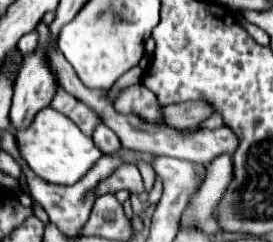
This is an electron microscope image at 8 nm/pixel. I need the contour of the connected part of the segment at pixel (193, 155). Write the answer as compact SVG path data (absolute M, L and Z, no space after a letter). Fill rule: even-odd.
M41 20L37 26L35 26L35 32L39 34L39 46L43 48L45 52L45 58L47 58L47 64L49 68L53 70L59 86L73 94L77 100L85 102L101 120L105 126L109 126L121 140L121 146L127 148L127 150L137 150L137 152L147 152L147 154L153 154L153 156L171 156L171 158L179 158L179 160L189 160L189 162L199 162L199 164L209 164L213 158L217 158L219 154L233 154L235 148L237 148L237 138L235 134L227 128L227 126L221 126L221 128L215 128L215 130L207 130L207 128L197 128L197 130L185 130L185 132L179 132L175 128L169 128L165 124L151 124L135 114L121 114L115 110L115 106L109 102L109 90L91 90L87 88L75 74L73 66L69 66L69 62L65 60L65 56L61 54L59 46L55 44L55 40L51 38L51 32L49 32L49 26Z

